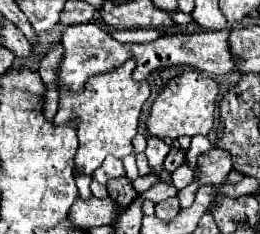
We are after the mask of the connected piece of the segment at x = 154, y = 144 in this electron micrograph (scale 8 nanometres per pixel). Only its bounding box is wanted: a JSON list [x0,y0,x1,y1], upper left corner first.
[145,135,171,171]

